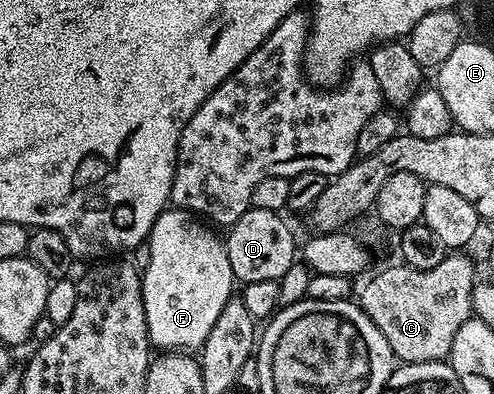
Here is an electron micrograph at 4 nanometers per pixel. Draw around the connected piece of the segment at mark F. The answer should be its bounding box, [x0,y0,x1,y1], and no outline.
[141,208,235,351]

